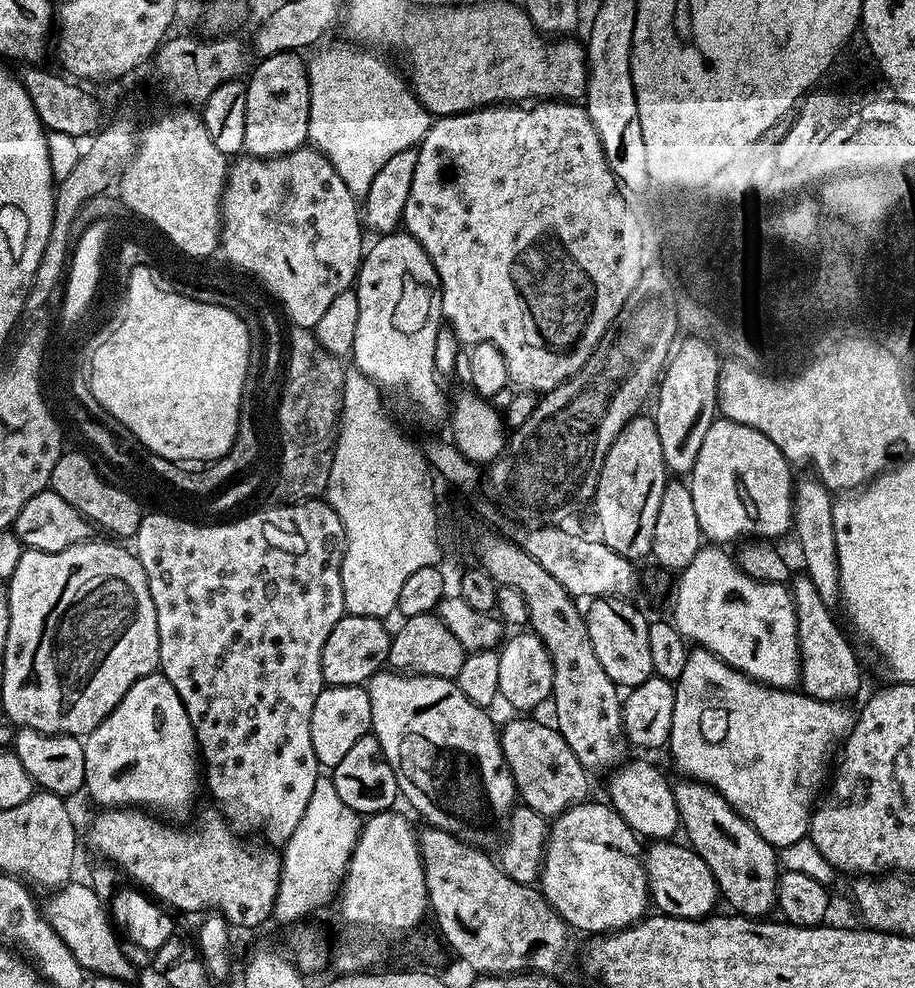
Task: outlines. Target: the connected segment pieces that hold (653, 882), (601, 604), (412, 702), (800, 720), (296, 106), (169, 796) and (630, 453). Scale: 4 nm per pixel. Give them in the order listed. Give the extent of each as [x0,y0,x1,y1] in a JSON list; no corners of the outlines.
[[643,839,720,920],[585,597,654,689],[366,670,518,850],[668,646,855,850],[244,52,310,156],[83,670,202,816],[594,415,666,562]]

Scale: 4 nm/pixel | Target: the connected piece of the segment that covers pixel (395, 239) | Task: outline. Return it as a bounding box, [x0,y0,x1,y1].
[351,230,446,424]

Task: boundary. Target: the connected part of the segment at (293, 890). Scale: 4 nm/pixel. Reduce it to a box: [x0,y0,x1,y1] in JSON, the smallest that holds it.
[272,774,362,925]

